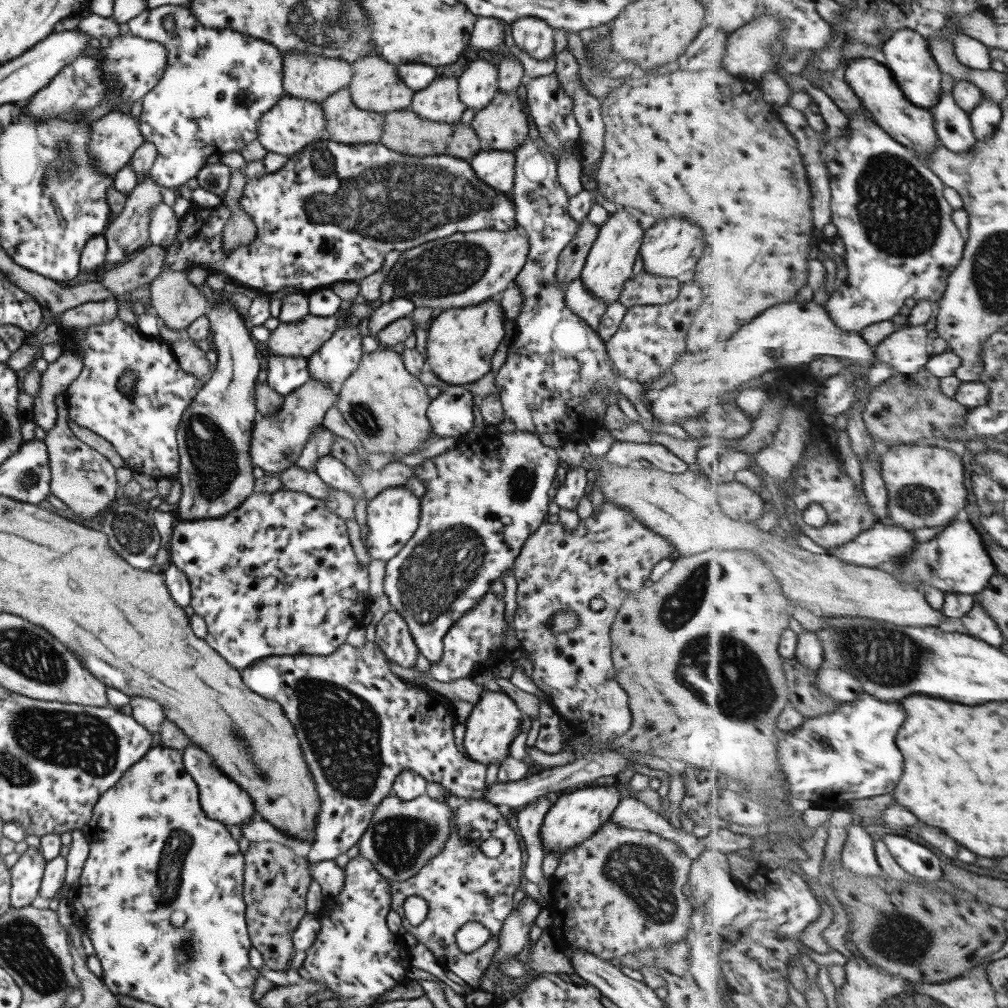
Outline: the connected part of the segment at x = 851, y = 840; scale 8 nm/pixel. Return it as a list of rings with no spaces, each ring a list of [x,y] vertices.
[[[851,824],[848,838],[842,848],[841,862],[847,870],[857,876],[881,876],[884,874],[879,864],[874,838],[859,824]]]

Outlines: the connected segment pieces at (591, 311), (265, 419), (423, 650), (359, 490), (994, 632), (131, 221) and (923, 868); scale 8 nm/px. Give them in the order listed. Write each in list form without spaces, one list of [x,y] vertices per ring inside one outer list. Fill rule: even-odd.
[[[579,277],[569,281],[560,291],[560,295],[563,296],[565,306],[583,319],[592,330],[597,329],[599,318],[605,312],[607,305],[599,297],[589,293]]]
[[[309,377],[305,384],[283,398],[283,405],[273,416],[260,416],[257,413],[249,440],[249,454],[254,467],[269,473],[281,473],[290,468],[300,456],[308,436],[317,425],[322,424],[327,408],[331,407],[335,400],[336,393],[332,388],[323,381]]]
[[[517,429],[517,431],[507,433],[496,432],[492,437],[486,436],[478,440],[470,440],[465,436],[459,437],[453,442],[451,449],[436,458],[425,460],[419,467],[412,468],[415,472],[414,476],[419,480],[418,484],[423,486],[425,490],[423,496],[419,498],[419,522],[417,522],[417,528],[415,528],[413,536],[405,542],[401,550],[393,558],[390,558],[385,563],[382,587],[387,599],[389,599],[391,610],[403,617],[418,653],[430,664],[441,660],[442,638],[447,629],[453,624],[453,621],[459,619],[463,613],[478,604],[482,596],[489,591],[489,585],[492,580],[496,578],[501,580],[503,573],[507,569],[512,568],[513,561],[519,555],[521,545],[525,543],[525,539],[533,534],[533,531],[537,530],[537,527],[544,522],[543,518],[548,515],[547,504],[550,501],[549,496],[547,496],[547,490],[553,486],[557,468],[560,468],[558,461],[559,458],[555,454],[555,449],[543,445],[539,441],[537,433]]]
[[[329,454],[315,460],[314,471],[328,486],[347,492],[353,500],[365,498],[363,488],[359,485],[359,480],[355,479],[355,474]]]
[[[976,601],[974,608],[961,618],[963,626],[969,628],[968,634],[985,642],[991,643],[993,646],[1003,646],[1005,643],[1005,635],[1001,631],[1001,627],[989,615],[989,612]]]
[[[147,174],[140,183],[137,183],[131,192],[126,195],[123,209],[112,218],[105,228],[103,235],[106,240],[105,262],[124,263],[132,255],[145,247],[148,243],[148,222],[151,217],[151,207],[155,207],[162,200],[161,190],[163,186],[155,184]]]
[[[885,836],[881,838],[886,844],[895,860],[911,877],[919,878],[923,882],[937,882],[943,876],[943,868],[941,868],[941,860],[939,856],[913,842],[911,838],[905,836]]]

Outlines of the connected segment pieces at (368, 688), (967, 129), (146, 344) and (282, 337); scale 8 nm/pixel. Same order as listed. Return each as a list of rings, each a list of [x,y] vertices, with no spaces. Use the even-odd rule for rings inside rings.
[[[364,640],[359,648],[343,642],[327,656],[267,656],[242,668],[239,674],[251,692],[273,700],[281,707],[283,715],[293,724],[303,759],[315,781],[321,805],[316,817],[314,842],[305,858],[308,864],[334,860],[357,845],[373,809],[381,799],[392,794],[394,778],[405,769],[415,771],[427,782],[439,783],[445,795],[453,793],[470,799],[479,799],[483,795],[486,767],[469,760],[455,746],[452,733],[454,712],[448,708],[440,709],[441,700],[439,706],[434,704],[429,694],[419,689],[417,684],[406,682],[391,672],[384,654],[374,642]]]
[[[952,91],[943,92],[939,104],[932,111],[941,144],[957,153],[965,153],[977,145],[970,114],[957,104]]]
[[[117,316],[107,320],[107,323],[87,327],[85,339],[73,350],[82,356],[82,370],[66,387],[60,398],[65,418],[107,440],[121,456],[125,467],[134,473],[149,475],[155,480],[177,478],[177,425],[185,408],[189,407],[203,387],[204,380],[195,378],[179,368],[168,343],[160,339],[145,338],[135,327],[123,323]],[[127,372],[135,375],[135,381],[128,392],[123,392],[118,388],[117,380]]]
[[[309,313],[301,320],[281,323],[269,334],[267,354],[307,359],[331,337],[339,325],[340,320],[333,315],[321,317]]]

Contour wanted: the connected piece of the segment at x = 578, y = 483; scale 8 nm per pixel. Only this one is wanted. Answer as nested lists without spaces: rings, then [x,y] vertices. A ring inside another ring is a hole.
[[[585,465],[578,466],[577,468],[568,466],[564,480],[557,488],[553,498],[553,501],[560,509],[565,508],[565,510],[575,511],[575,504],[578,504],[581,496],[585,494],[585,488],[587,488],[586,471]]]

